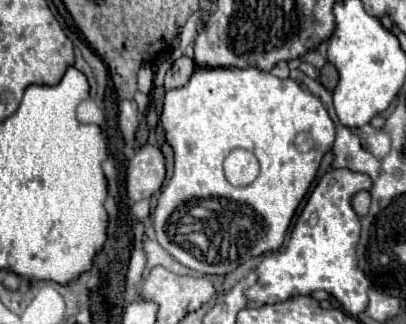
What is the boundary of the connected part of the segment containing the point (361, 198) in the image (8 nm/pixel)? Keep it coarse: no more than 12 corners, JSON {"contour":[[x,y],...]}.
{"contour":[[369,191],[353,197],[353,209],[359,217],[367,215],[371,203]]}

